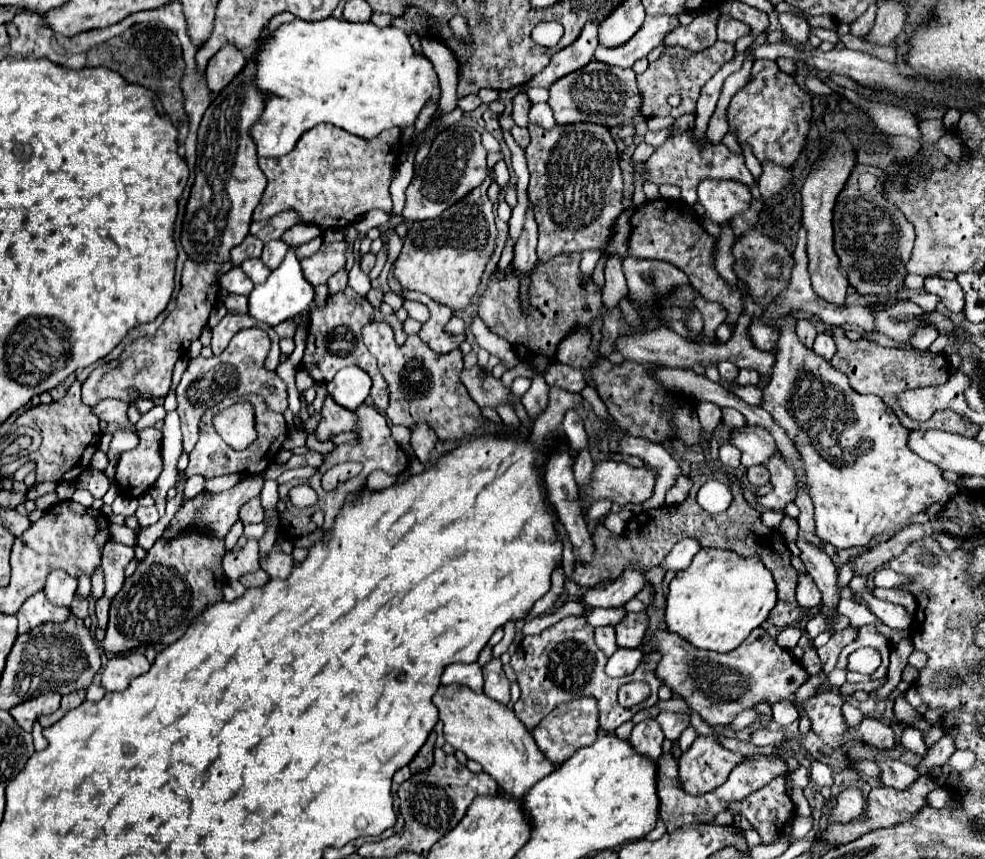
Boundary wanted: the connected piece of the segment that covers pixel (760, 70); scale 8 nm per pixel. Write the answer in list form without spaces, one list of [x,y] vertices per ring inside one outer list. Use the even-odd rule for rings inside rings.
[[[761,59],[753,63],[749,83],[733,95],[727,117],[729,125],[737,129],[739,143],[749,143],[759,161],[769,159],[781,167],[791,167],[803,149],[809,129],[811,95],[805,93],[791,75],[785,75],[777,63]]]

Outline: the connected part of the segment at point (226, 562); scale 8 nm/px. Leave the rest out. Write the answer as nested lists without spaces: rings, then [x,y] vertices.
[[[247,541],[247,545],[241,551],[231,551],[223,557],[223,571],[225,575],[235,581],[243,573],[251,573],[259,569],[259,545],[257,541]]]

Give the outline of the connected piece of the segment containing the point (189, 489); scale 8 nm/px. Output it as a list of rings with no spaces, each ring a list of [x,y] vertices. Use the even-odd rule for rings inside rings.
[[[193,475],[185,481],[185,489],[183,489],[183,499],[191,499],[195,495],[199,495],[203,491],[203,485],[205,485],[205,479],[201,475]]]

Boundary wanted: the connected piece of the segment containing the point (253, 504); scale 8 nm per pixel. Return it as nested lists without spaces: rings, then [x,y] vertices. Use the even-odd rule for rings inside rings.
[[[259,497],[247,501],[239,511],[241,523],[261,523],[263,521],[263,505]]]

